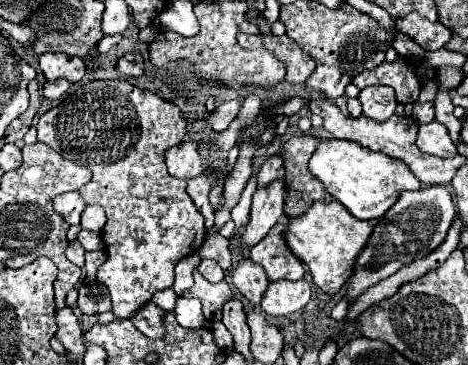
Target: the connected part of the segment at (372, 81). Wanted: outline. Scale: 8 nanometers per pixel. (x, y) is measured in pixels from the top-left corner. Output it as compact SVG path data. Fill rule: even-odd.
M398 56L396 62L382 62L374 70L366 70L358 76L354 76L354 86L360 90L366 86L376 86L376 84L386 84L396 90L396 100L398 104L408 104L414 102L420 94L420 78L416 74L416 64L406 62L406 58Z

